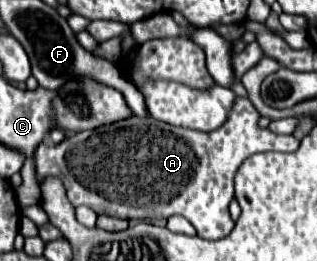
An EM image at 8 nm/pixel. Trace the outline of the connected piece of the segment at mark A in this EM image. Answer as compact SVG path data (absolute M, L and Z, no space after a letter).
M238 98L226 124L218 130L212 130L212 132L202 132L202 130L192 130L192 128L178 128L178 126L170 126L166 122L160 122L160 120L154 120L154 118L138 118L138 116L130 116L126 120L120 120L120 122L114 122L114 124L108 124L108 126L100 126L98 130L84 130L84 132L78 132L70 138L66 138L64 142L60 144L40 144L34 152L34 168L36 168L36 180L38 184L42 184L44 178L48 176L54 176L54 178L60 178L64 188L66 188L66 196L70 200L72 206L88 206L92 208L96 214L106 214L106 216L114 216L114 218L122 218L122 220L142 220L142 218L170 218L172 214L180 214L184 218L188 218L194 228L198 230L198 236L206 238L206 240L218 240L218 238L224 238L226 234L232 232L234 228L234 220L230 218L230 212L228 212L228 204L234 196L234 176L238 172L238 168L242 166L242 162L246 158L250 158L252 154L256 152L268 152L268 150L276 150L276 152L294 152L300 142L296 136L282 136L282 134L276 134L268 128L260 128L258 126L258 120L260 120L260 112L254 108L254 104L248 100L248 98Z

